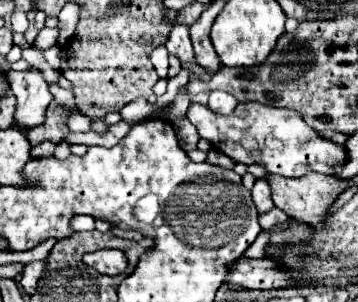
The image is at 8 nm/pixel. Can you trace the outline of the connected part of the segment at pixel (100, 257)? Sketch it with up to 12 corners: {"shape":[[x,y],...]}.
{"shape":[[120,250],[86,254],[84,262],[100,274],[118,276],[128,266]]}

